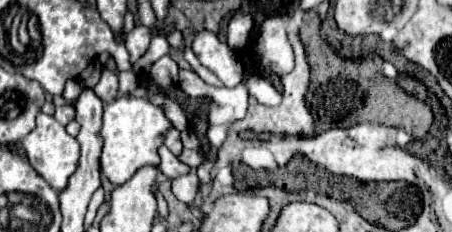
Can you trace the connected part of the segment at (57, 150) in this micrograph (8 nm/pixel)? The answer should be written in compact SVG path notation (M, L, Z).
M39 113L37 115L37 127L25 135L21 139L21 147L25 149L27 153L27 159L29 163L33 165L33 169L57 191L65 189L67 185L67 179L71 177L71 173L75 171L77 167L77 159L79 159L79 143L75 137L71 137L65 127L53 117L53 115L45 115L45 113Z

